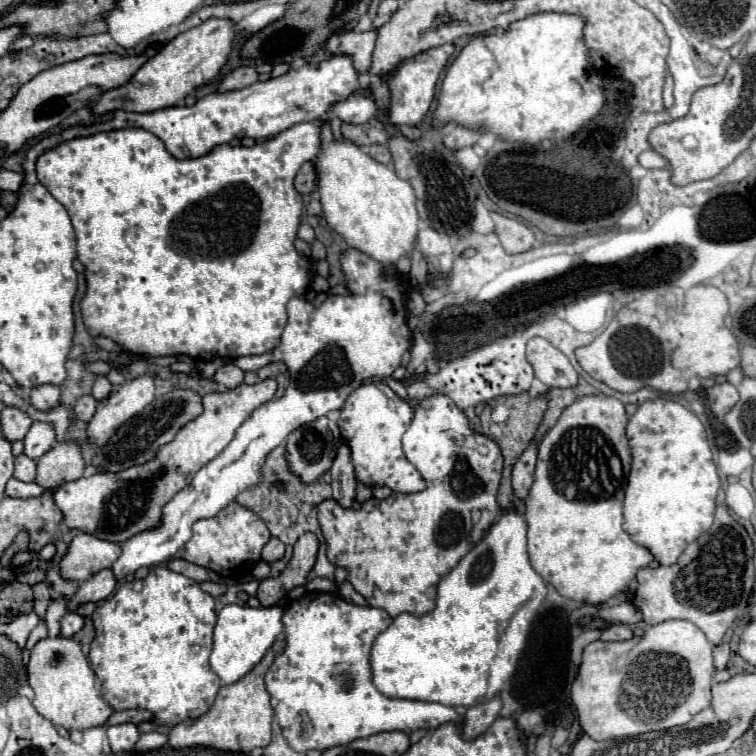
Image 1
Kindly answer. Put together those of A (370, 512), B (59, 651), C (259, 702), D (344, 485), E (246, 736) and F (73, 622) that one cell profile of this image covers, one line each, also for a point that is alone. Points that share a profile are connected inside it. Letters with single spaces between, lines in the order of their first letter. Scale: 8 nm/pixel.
A
B
C E
D
F

